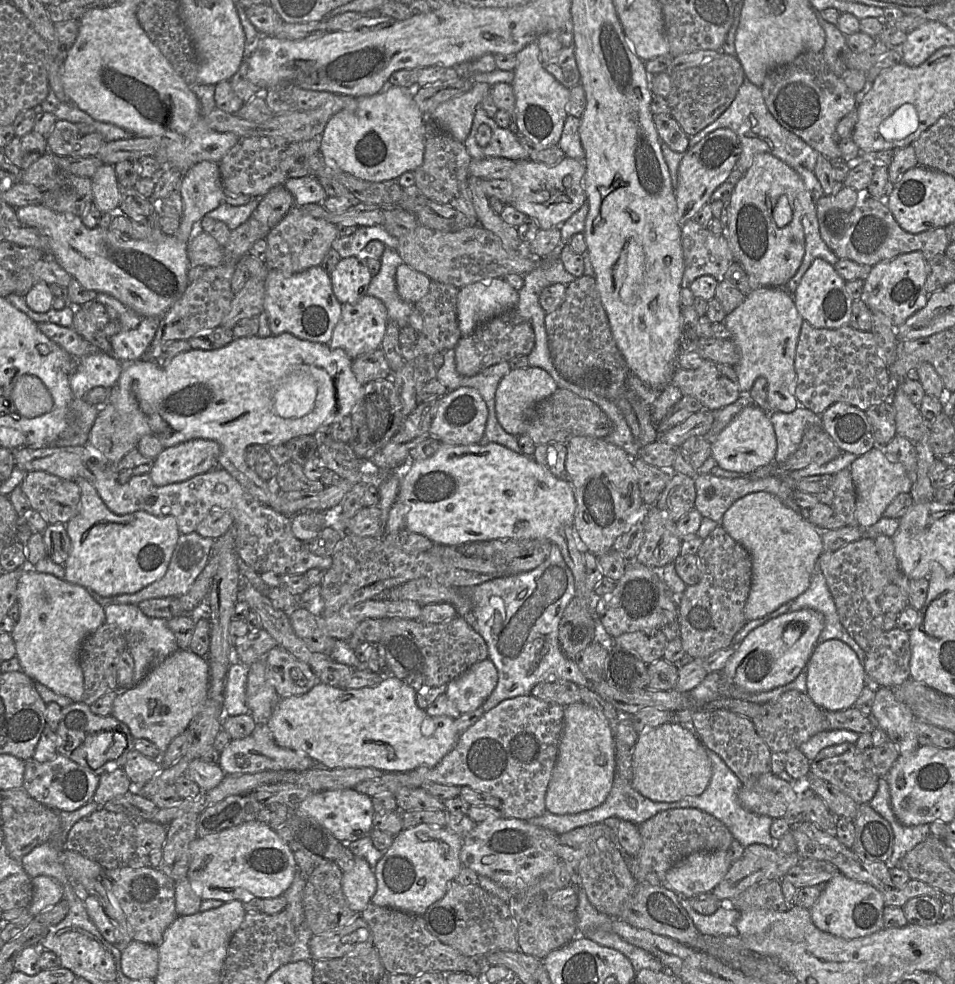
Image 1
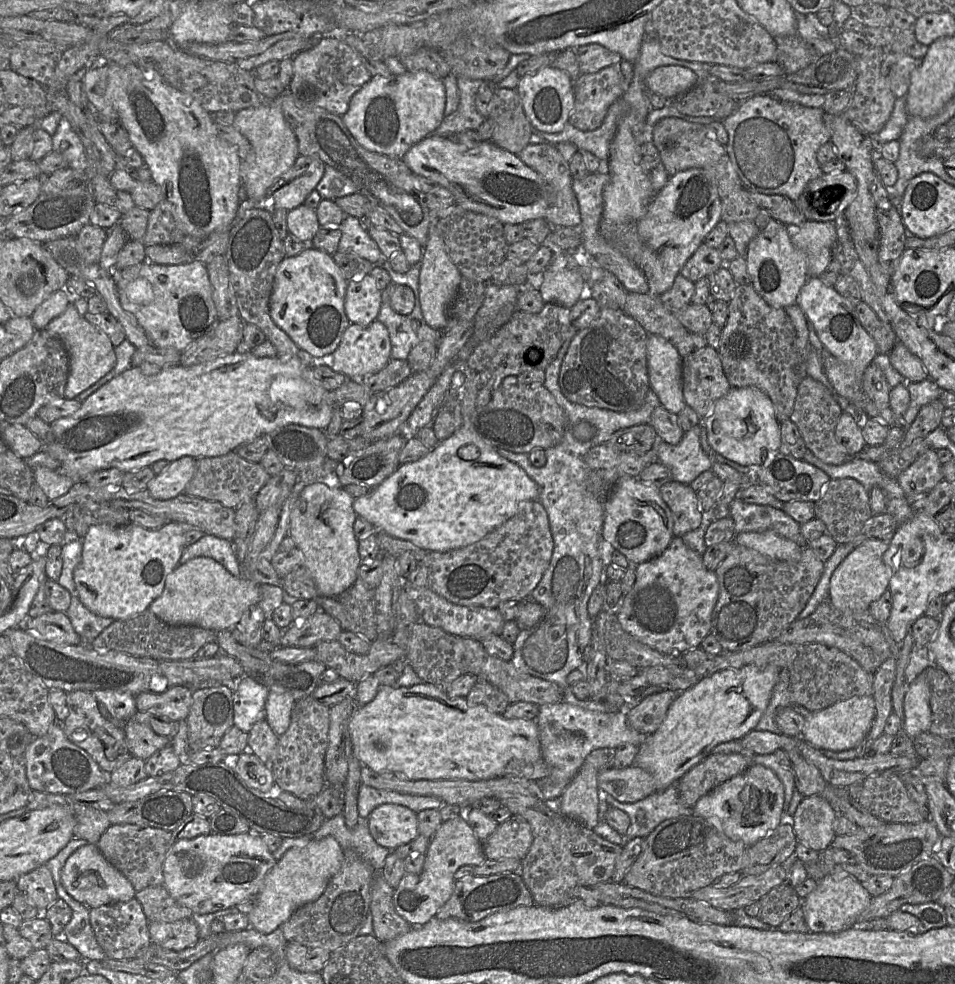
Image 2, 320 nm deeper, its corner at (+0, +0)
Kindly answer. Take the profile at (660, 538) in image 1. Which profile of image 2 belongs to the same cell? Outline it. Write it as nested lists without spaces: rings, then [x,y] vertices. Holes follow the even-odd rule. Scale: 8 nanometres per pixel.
[[[671,481],[659,490],[672,513],[674,537],[682,537],[700,526],[702,513],[699,511],[697,493],[689,485]]]

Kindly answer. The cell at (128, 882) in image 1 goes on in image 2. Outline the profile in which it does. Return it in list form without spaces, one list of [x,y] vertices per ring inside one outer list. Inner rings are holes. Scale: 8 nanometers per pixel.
[[[192,918],[175,922],[149,922],[151,944],[181,951],[194,946],[200,939],[199,929]]]

